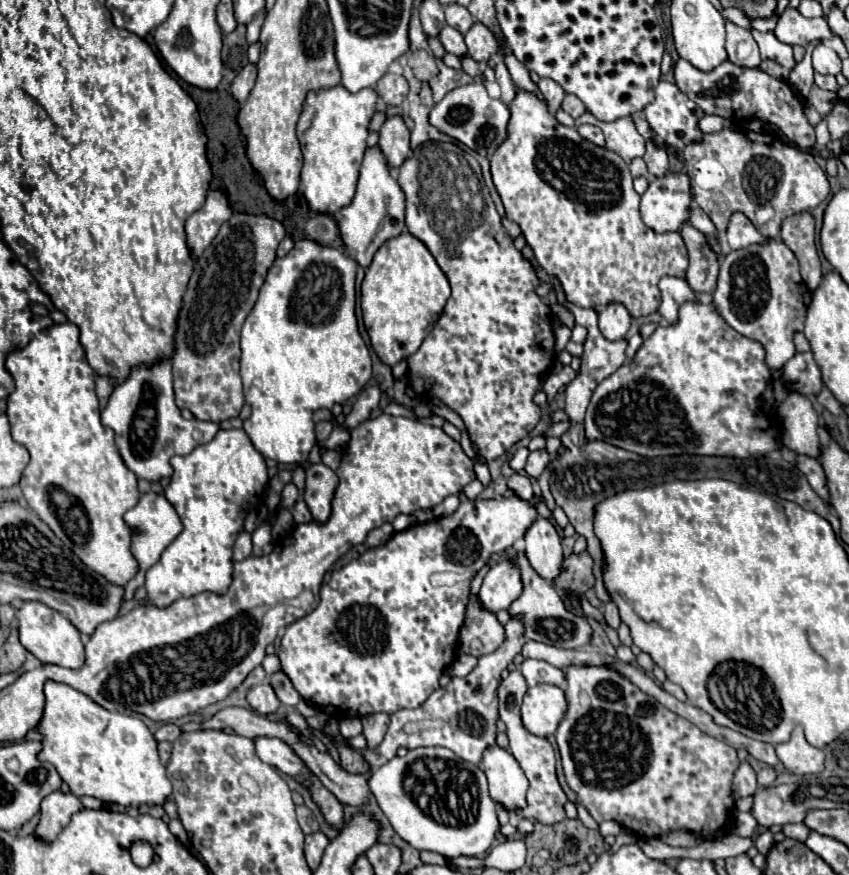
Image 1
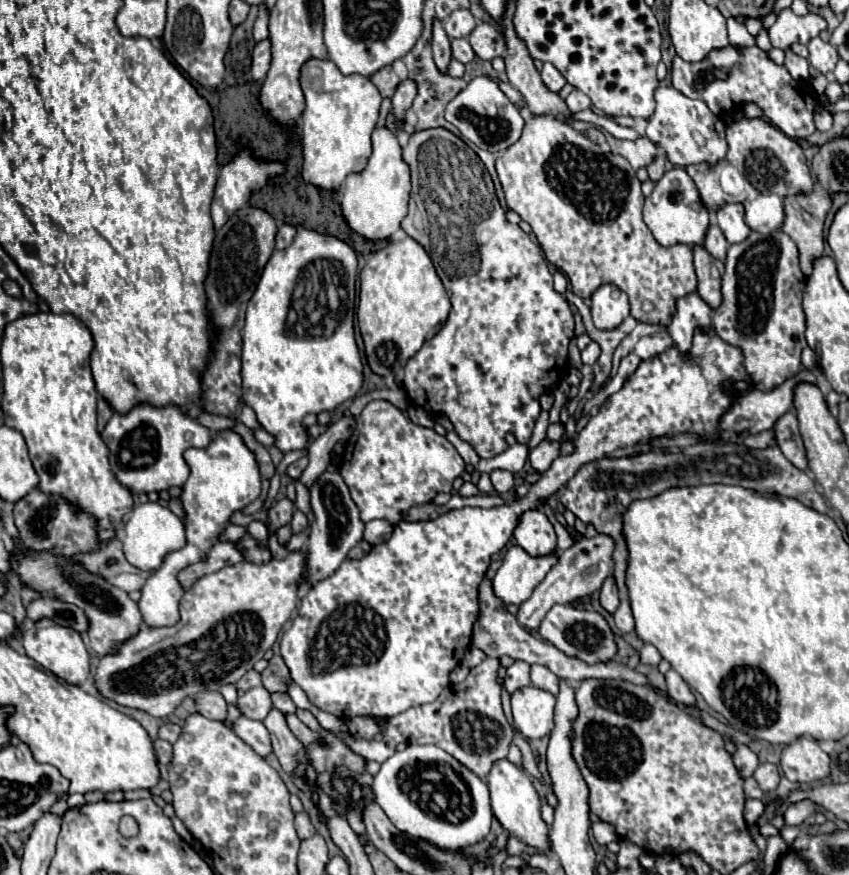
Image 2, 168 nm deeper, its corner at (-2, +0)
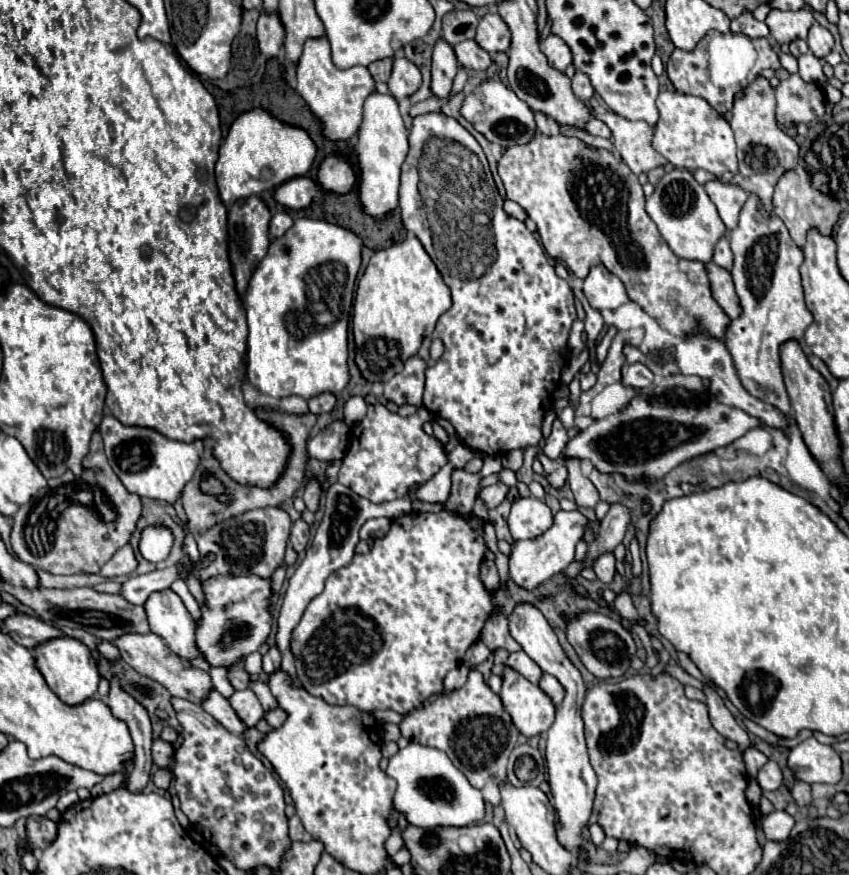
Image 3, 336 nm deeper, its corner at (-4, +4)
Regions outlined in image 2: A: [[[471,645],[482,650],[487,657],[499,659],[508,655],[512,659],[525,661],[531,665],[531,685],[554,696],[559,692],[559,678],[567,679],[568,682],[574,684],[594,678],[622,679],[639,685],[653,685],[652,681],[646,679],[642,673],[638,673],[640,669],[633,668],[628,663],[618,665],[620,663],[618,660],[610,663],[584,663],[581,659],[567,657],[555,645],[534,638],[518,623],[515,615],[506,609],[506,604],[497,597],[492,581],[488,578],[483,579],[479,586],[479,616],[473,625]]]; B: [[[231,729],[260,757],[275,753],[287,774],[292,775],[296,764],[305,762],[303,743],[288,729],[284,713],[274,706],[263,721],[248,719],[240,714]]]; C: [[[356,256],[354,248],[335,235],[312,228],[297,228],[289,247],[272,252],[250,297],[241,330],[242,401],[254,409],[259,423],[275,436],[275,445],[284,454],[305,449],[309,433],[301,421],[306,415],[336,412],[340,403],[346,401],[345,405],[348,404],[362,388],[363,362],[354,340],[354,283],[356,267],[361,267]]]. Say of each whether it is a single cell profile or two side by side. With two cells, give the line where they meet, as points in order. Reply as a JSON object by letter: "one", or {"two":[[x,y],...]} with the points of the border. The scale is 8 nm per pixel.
{"A":{"two":[[531,665],[538,663],[547,666],[559,677]]},"B":{"two":[[262,721],[269,734],[269,741],[273,751]]},"C":"one"}

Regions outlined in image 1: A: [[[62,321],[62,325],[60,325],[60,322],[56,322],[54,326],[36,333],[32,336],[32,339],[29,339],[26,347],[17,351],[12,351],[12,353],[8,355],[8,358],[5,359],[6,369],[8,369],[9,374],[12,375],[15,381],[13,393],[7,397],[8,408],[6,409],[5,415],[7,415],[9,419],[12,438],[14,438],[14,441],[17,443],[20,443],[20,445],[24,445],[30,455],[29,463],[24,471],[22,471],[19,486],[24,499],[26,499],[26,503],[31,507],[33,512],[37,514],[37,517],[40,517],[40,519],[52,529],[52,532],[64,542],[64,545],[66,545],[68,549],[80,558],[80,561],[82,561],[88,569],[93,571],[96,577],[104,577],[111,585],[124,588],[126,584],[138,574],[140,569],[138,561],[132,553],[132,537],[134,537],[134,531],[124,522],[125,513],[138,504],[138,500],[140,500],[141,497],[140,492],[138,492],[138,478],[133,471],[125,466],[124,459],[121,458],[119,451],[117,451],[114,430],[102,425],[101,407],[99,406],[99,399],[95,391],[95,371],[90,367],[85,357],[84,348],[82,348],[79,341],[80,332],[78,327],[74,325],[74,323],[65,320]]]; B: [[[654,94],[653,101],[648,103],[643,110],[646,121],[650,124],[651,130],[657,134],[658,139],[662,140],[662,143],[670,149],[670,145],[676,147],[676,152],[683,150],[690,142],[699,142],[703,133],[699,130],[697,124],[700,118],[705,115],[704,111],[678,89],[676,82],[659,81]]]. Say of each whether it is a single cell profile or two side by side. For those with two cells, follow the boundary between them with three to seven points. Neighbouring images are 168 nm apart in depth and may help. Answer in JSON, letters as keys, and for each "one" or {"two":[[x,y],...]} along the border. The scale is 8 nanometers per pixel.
{"A":"one","B":"one"}

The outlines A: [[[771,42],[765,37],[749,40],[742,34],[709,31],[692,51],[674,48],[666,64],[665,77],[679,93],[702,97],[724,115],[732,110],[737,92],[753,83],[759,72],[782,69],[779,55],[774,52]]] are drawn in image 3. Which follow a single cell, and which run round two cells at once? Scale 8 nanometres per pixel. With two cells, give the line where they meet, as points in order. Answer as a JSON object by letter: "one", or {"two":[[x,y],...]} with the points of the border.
{"A":"one"}

